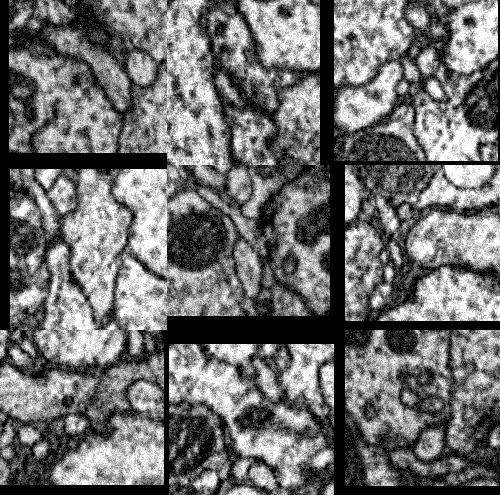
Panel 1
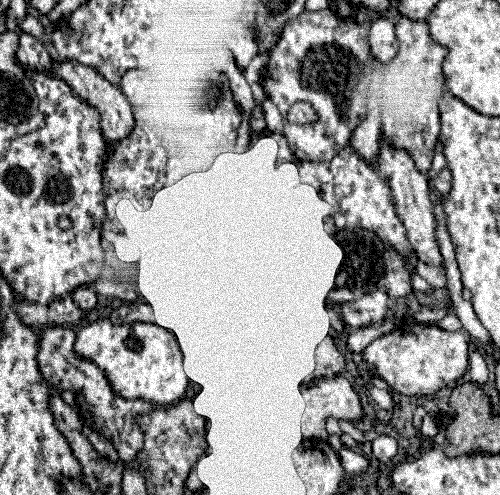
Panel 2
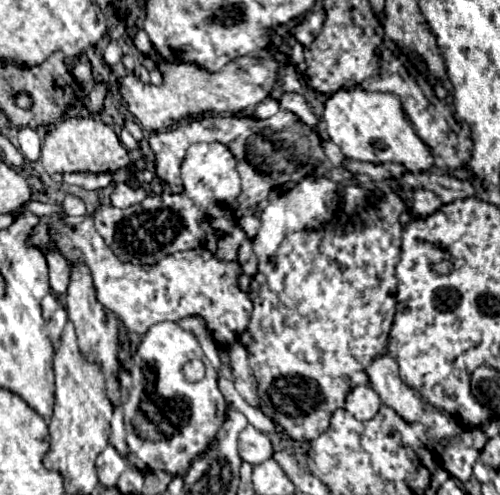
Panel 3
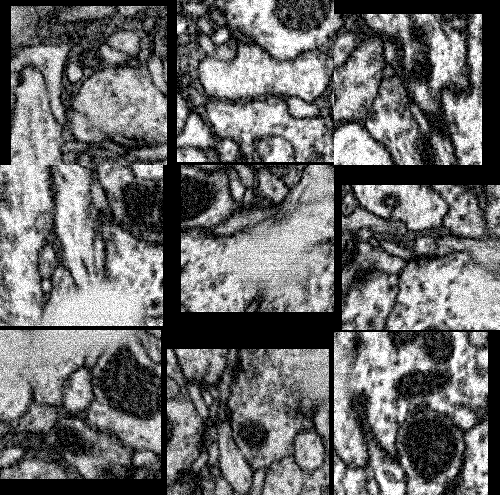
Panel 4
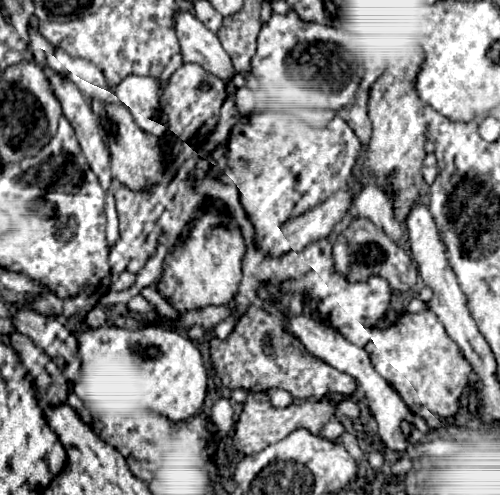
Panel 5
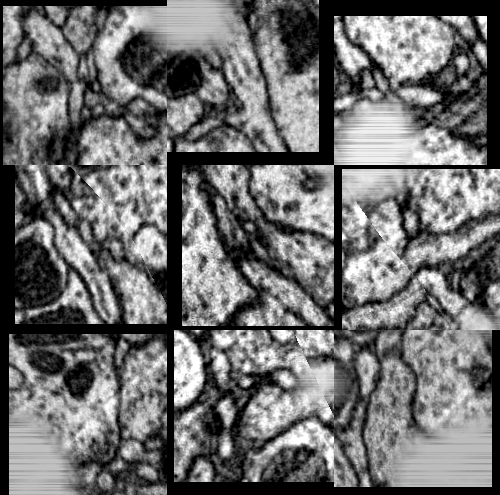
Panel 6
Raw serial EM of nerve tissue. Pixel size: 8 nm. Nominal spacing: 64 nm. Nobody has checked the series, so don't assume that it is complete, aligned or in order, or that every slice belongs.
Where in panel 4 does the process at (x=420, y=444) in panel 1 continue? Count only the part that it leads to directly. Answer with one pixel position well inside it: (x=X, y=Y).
(x=424, y=247)

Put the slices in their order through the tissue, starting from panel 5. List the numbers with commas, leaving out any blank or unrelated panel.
5, 6, 4, 2, 3, 1

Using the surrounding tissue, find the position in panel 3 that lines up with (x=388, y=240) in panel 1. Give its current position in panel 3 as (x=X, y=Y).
(x=297, y=81)

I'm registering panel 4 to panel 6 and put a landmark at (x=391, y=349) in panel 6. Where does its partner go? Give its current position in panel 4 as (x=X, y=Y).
(x=46, y=398)

